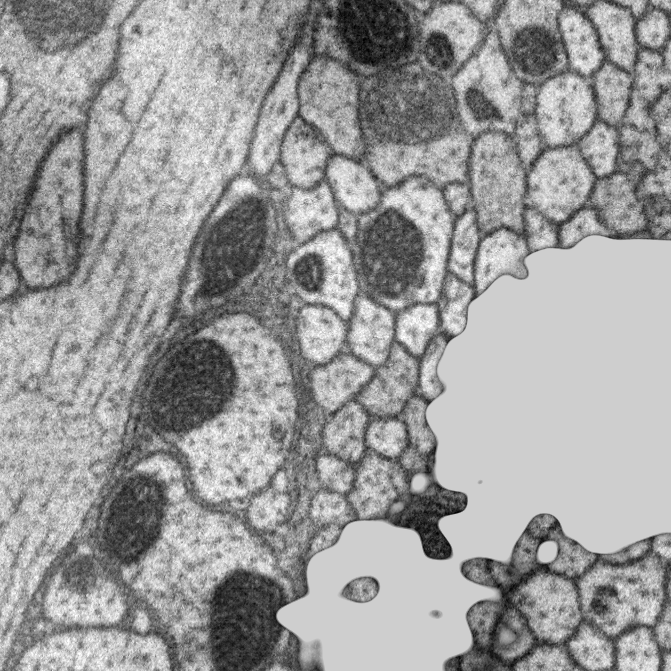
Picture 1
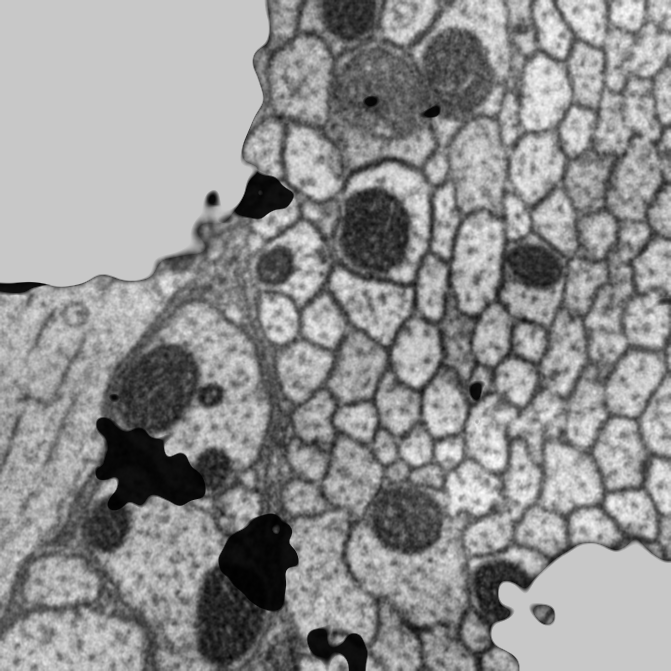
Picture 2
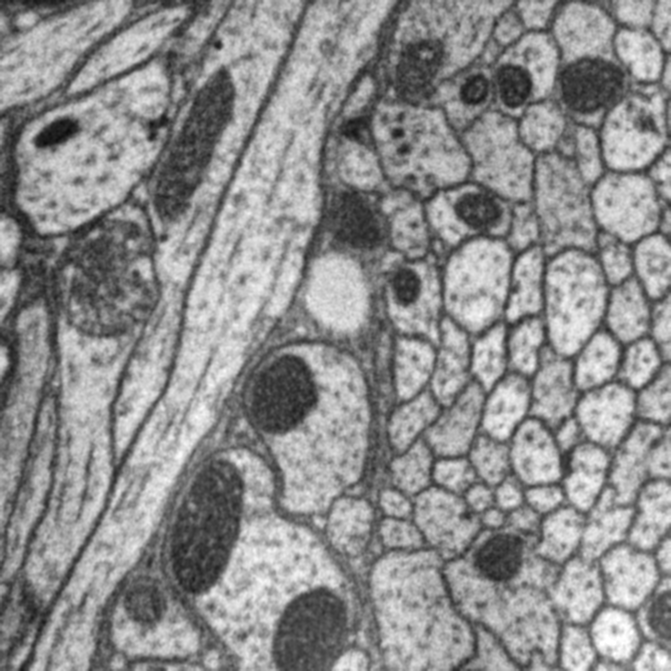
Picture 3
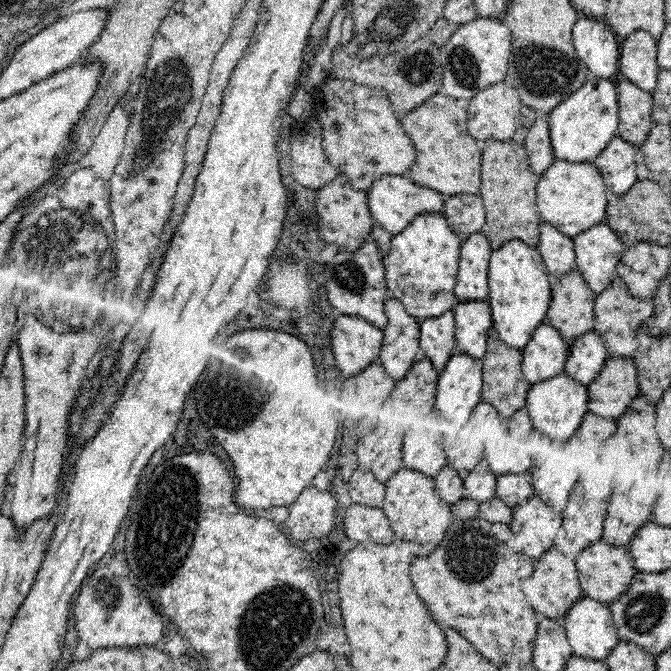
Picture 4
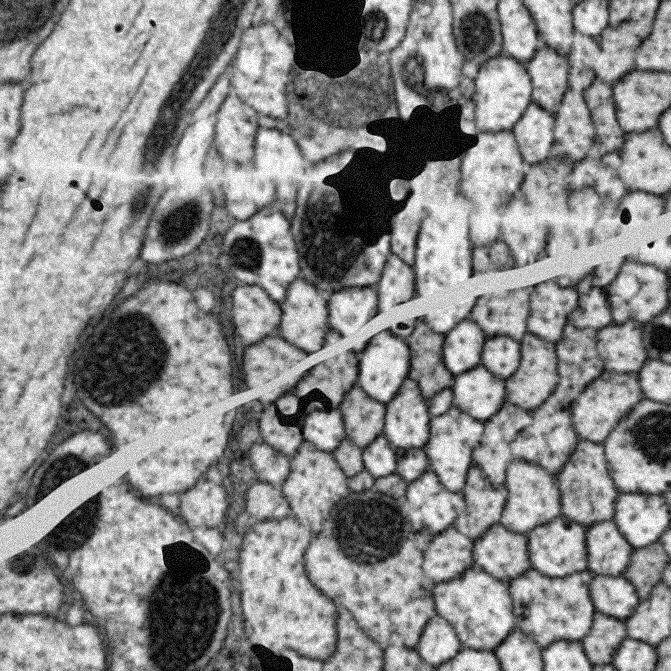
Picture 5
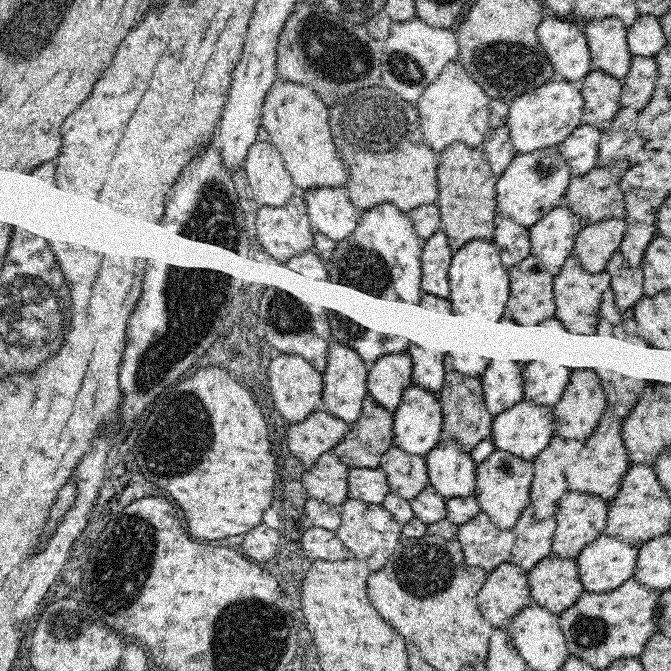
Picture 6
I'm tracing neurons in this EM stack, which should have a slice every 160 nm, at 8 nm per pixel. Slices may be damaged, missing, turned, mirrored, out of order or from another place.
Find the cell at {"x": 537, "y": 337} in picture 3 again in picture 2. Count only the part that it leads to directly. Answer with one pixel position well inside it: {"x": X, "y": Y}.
{"x": 434, "y": 279}

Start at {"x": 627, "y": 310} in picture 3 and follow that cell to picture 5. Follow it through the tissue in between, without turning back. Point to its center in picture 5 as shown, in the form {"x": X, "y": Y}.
{"x": 502, "y": 310}

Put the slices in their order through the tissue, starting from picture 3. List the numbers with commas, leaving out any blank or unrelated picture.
3, 4, 6, 1, 5, 2

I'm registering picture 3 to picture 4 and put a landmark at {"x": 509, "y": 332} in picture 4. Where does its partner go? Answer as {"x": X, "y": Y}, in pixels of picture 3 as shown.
{"x": 554, "y": 338}

